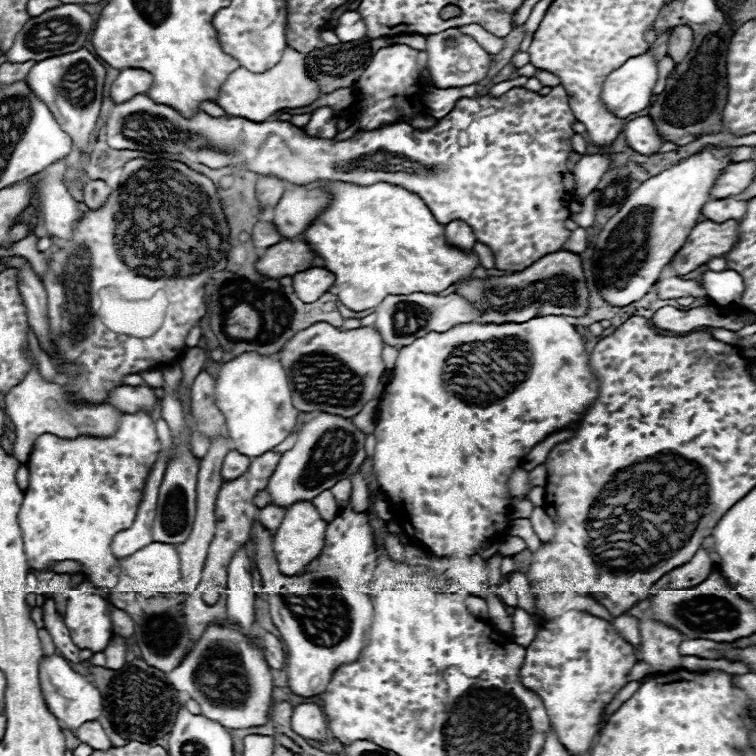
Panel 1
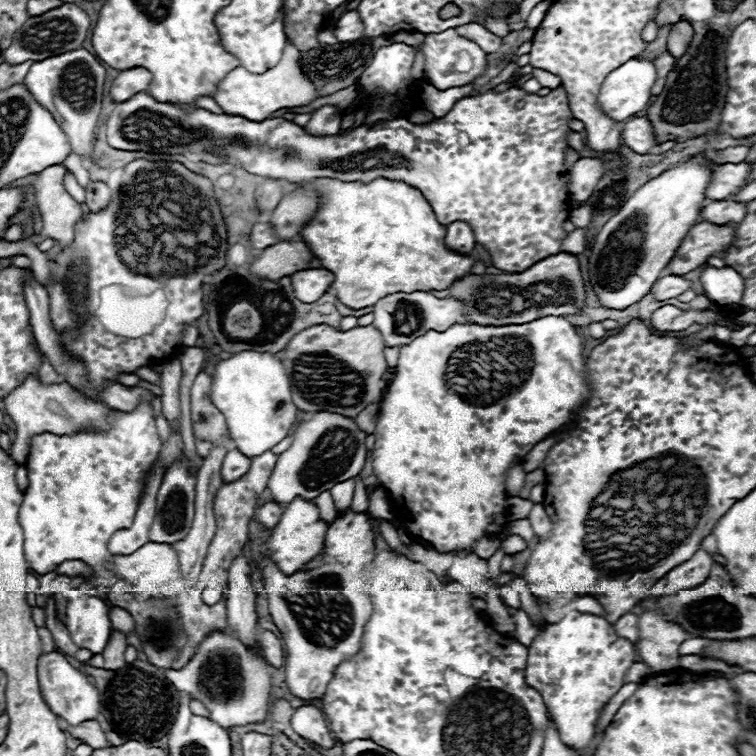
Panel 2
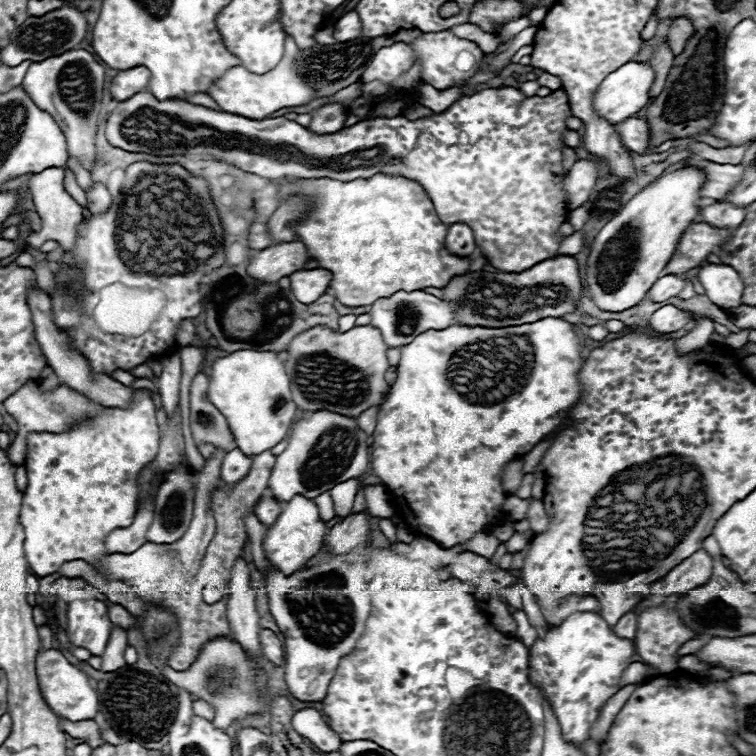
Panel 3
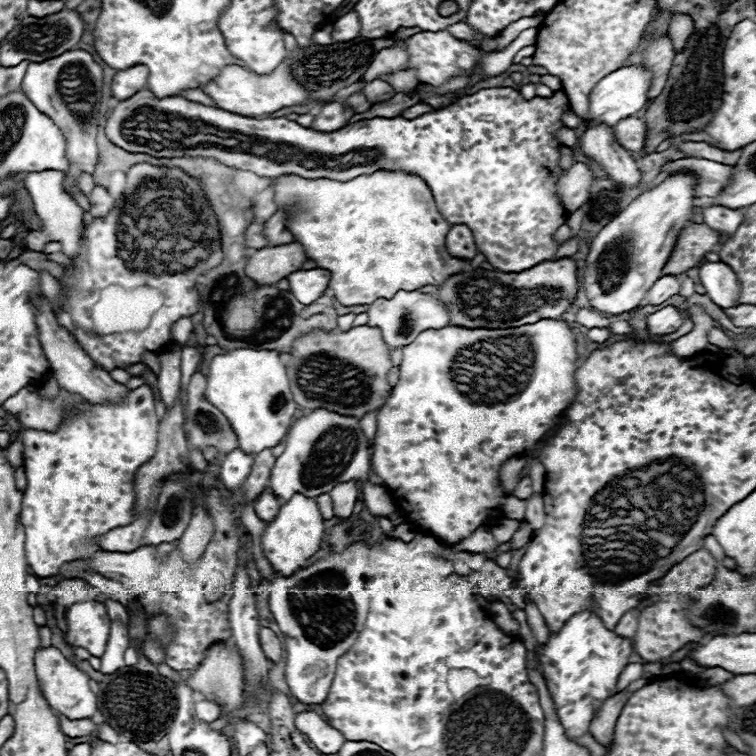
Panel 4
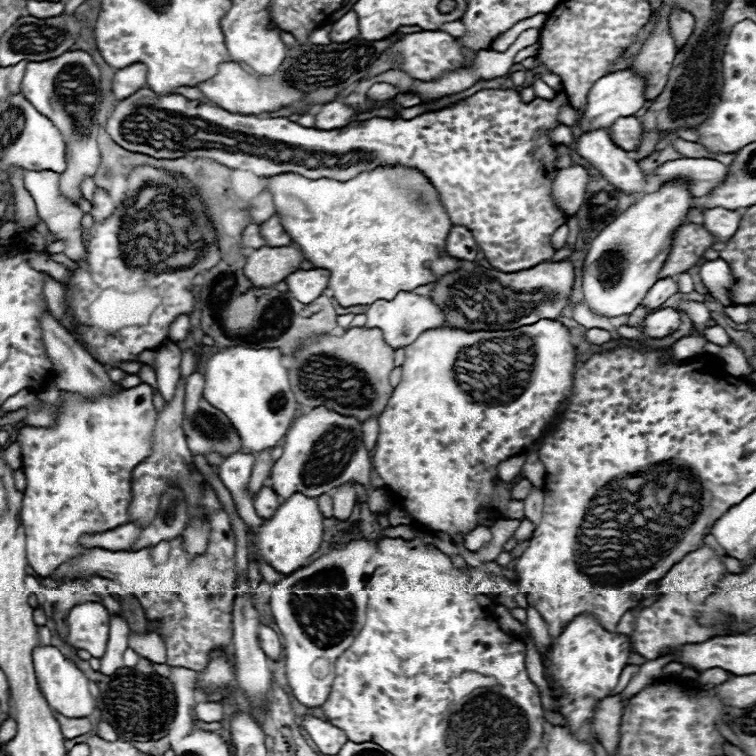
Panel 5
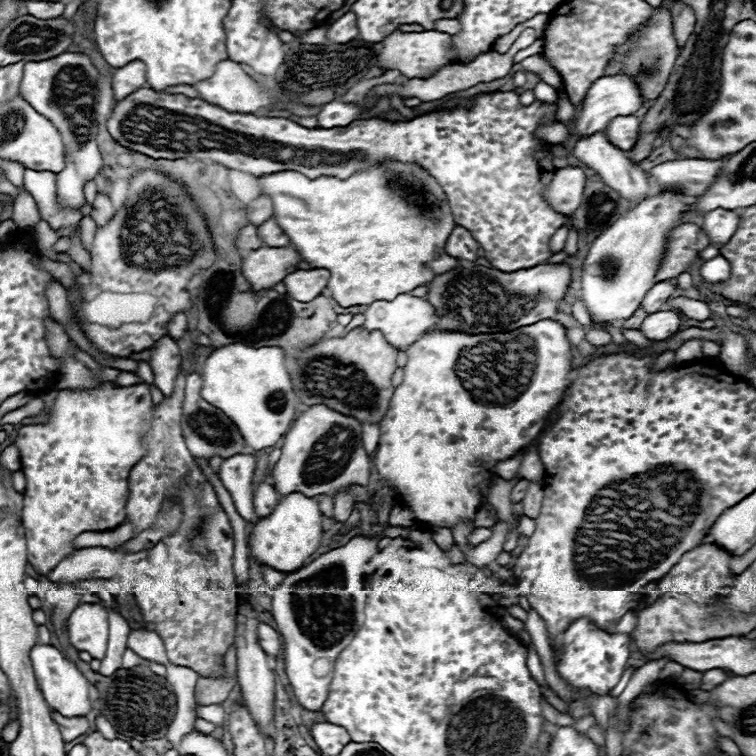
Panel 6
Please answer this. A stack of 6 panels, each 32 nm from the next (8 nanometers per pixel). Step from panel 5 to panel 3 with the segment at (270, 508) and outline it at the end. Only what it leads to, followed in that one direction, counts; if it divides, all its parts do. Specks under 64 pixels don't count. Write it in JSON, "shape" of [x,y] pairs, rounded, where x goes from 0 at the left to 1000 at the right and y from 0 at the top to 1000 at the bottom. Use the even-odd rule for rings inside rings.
{"shape":[[[360,656],[344,659],[344,661],[339,664],[339,669],[336,669],[336,680],[339,680],[341,688],[344,688],[347,693],[352,693],[352,696],[360,696],[360,693],[365,690],[365,685],[370,683],[370,675],[373,675],[370,664],[368,664],[365,659],[360,659]]]}

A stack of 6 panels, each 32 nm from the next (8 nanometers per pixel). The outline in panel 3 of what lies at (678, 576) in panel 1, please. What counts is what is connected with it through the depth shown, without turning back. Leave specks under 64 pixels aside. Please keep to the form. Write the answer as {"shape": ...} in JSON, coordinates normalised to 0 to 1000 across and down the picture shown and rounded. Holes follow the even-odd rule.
{"shape":[[[923,728],[913,738],[899,743],[876,765],[884,786],[899,788],[937,772],[937,767],[942,765],[942,743],[944,741],[934,728]]]}

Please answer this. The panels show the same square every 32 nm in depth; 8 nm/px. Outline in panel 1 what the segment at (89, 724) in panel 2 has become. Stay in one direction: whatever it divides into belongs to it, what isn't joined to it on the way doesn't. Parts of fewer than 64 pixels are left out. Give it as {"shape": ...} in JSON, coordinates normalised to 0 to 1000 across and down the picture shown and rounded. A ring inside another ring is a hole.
{"shape":[[[122,955],[122,958],[108,958],[101,968],[98,968],[101,976],[106,976],[111,984],[122,987],[124,992],[143,992],[148,989],[146,979],[143,979],[143,971],[138,968],[138,963],[132,960],[132,955]]]}

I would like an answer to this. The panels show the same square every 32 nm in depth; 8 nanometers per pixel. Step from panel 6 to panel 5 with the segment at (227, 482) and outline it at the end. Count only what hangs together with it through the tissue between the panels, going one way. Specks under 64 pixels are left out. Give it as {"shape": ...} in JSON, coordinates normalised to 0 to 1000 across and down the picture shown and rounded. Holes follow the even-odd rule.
{"shape":[[[312,598],[302,606],[296,606],[296,611],[288,616],[288,630],[296,638],[296,643],[304,648],[317,685],[333,701],[339,701],[347,693],[347,685],[336,677],[333,659],[331,659],[331,651],[328,651],[328,638],[331,638],[331,630],[333,630],[333,619],[336,619],[336,603]]]}

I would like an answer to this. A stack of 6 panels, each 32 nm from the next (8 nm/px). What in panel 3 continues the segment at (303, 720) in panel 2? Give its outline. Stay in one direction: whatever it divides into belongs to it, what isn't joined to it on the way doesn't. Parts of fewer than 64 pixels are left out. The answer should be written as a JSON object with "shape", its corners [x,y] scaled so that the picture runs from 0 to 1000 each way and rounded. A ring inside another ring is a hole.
{"shape":[[[402,937],[402,939],[392,942],[389,950],[386,950],[386,960],[389,960],[389,966],[394,971],[399,971],[402,976],[407,976],[426,995],[442,995],[452,984],[447,968],[442,968],[426,952],[426,944],[418,942],[415,937]]]}

